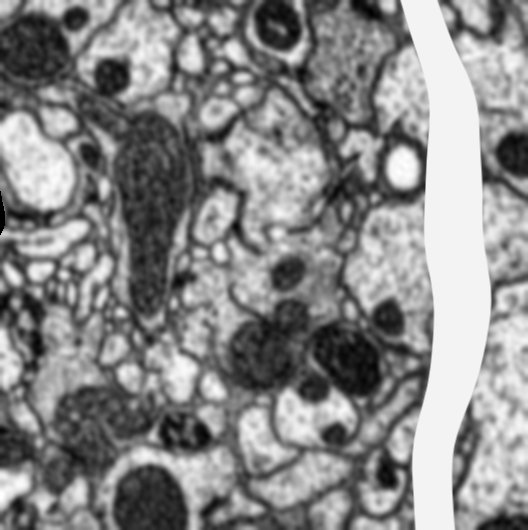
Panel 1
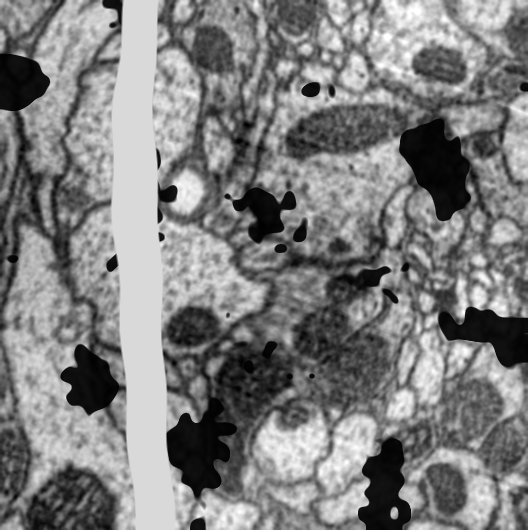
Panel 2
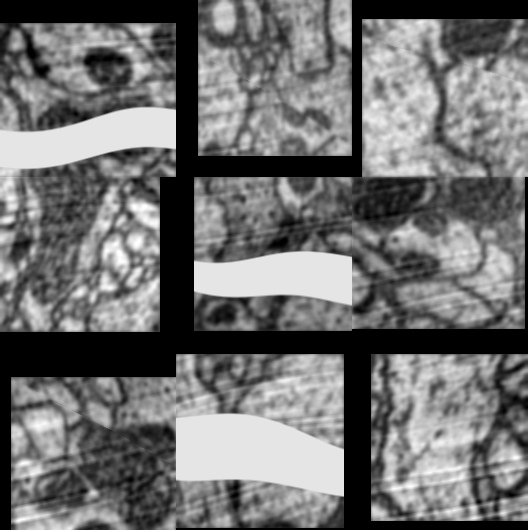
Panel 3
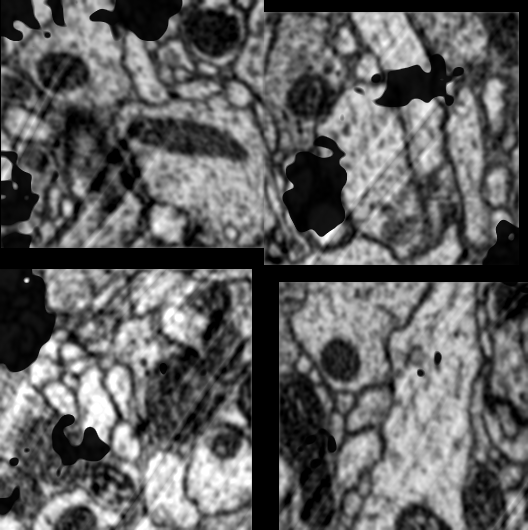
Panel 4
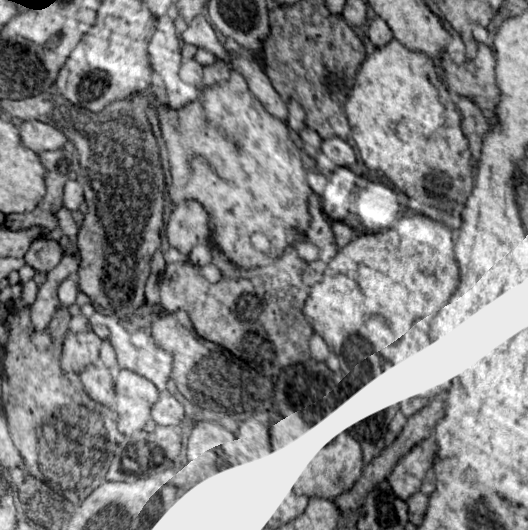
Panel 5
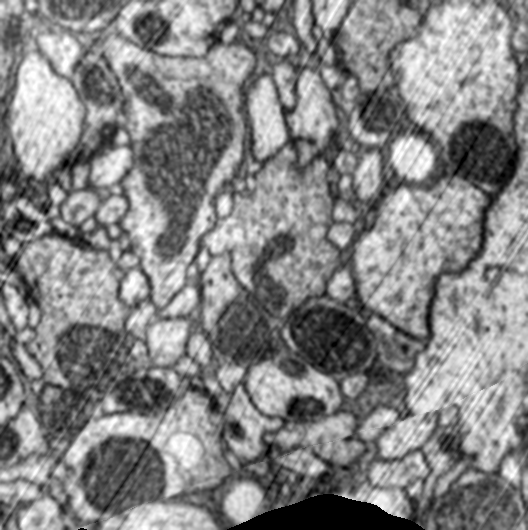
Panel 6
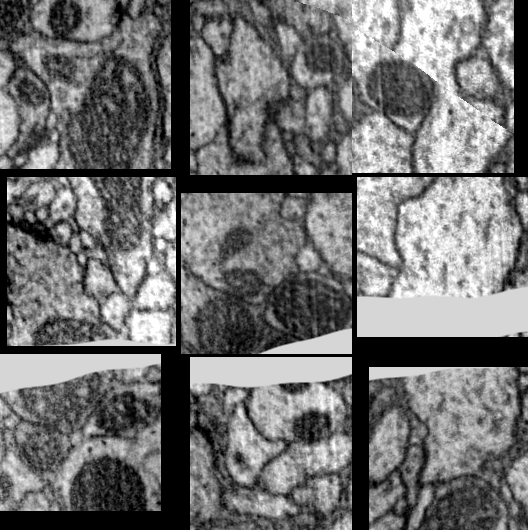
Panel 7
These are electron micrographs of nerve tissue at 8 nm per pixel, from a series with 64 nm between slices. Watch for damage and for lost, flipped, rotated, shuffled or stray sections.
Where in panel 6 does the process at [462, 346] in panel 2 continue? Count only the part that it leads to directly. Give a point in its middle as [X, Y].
[141, 316]

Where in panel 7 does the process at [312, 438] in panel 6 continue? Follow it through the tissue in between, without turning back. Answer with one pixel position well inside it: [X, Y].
[333, 455]

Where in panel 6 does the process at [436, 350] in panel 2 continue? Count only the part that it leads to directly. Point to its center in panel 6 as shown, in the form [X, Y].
[167, 339]

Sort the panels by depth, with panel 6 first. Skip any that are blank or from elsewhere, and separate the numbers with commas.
6, 7, 3, 1, 5, 4, 2

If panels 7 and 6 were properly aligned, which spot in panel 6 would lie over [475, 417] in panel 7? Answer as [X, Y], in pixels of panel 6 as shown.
[510, 417]

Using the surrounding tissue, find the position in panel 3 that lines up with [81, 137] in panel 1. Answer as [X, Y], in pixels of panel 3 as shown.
[161, 168]

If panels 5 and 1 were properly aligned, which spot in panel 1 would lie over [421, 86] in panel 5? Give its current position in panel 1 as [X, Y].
[510, 55]

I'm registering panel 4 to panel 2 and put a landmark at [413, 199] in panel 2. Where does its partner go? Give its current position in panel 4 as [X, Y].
[133, 206]

